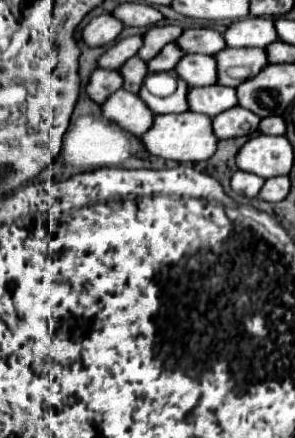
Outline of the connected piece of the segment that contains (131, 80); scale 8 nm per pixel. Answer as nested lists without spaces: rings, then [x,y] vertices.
[[[136,56],[136,58],[130,58],[130,60],[120,68],[120,74],[124,76],[124,88],[126,88],[128,92],[136,92],[136,94],[138,94],[138,90],[140,90],[144,78],[146,78],[146,74],[148,74],[148,66],[146,66],[146,62],[144,62],[142,58]]]

